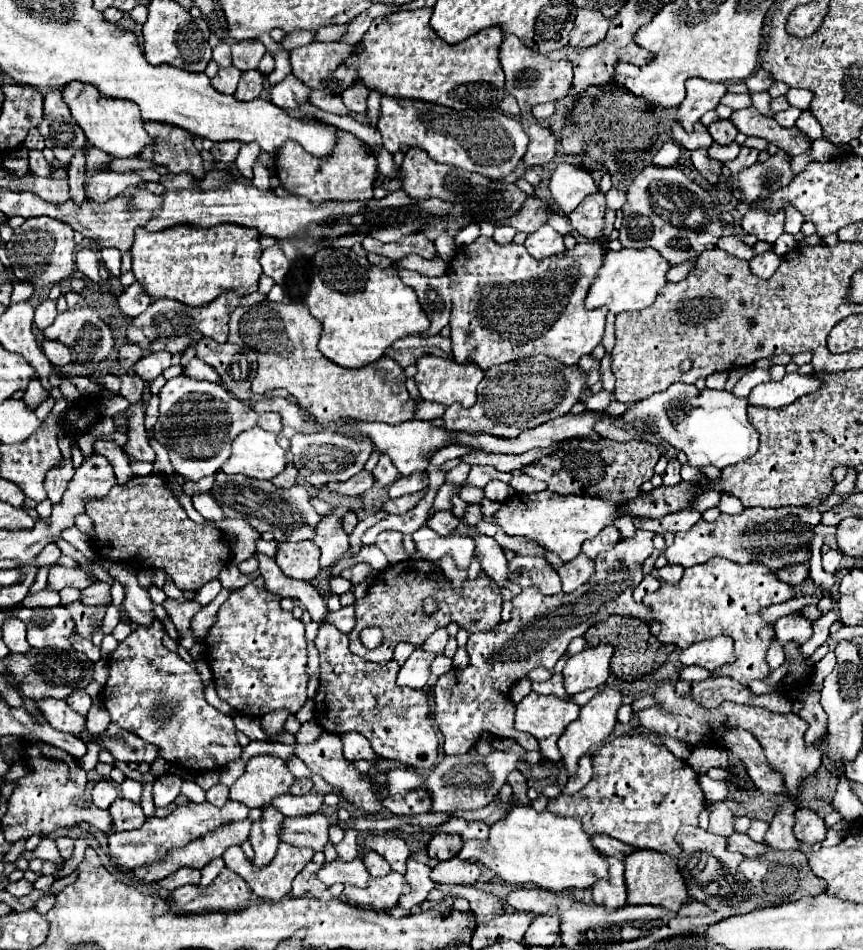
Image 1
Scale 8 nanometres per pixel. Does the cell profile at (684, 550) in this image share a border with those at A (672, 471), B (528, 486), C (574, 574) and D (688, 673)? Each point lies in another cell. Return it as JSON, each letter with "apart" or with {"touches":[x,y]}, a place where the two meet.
{"A":"apart","B":"apart","C":"apart","D":"apart"}

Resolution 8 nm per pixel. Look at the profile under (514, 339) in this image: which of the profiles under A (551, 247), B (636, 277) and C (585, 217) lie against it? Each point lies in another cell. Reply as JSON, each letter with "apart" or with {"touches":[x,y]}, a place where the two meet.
{"A":{"touches":[543,258]},"B":{"touches":[590,287]},"C":{"touches":[603,230]}}

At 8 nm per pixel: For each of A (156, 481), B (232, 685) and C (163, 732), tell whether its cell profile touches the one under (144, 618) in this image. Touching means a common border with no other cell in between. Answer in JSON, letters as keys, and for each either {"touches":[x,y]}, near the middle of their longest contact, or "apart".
{"A":{"touches":[126,565]},"B":"apart","C":{"touches":[148,624]}}

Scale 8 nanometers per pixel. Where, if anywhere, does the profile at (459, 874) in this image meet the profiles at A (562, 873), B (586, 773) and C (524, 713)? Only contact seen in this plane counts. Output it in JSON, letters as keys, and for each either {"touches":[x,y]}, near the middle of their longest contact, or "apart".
{"A":{"touches":[465,859]},"B":"apart","C":"apart"}

